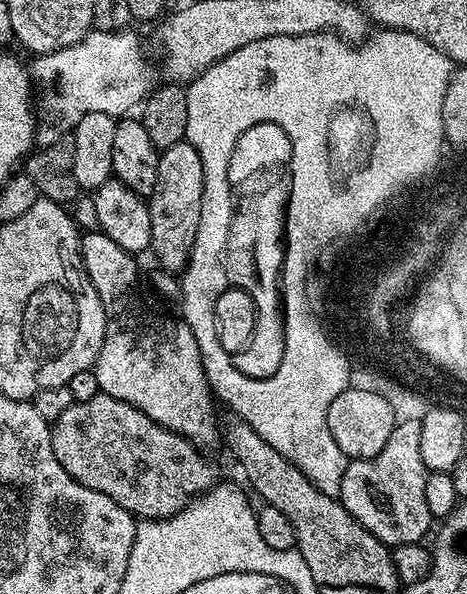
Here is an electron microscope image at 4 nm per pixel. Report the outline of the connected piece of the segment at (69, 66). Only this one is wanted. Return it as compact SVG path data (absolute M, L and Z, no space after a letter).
M91 30L80 42L64 50L43 52L31 60L34 61L29 61L28 71L33 87L37 89L36 116L40 123L36 128L36 140L39 145L51 144L73 133L80 118L87 114L99 112L122 118L133 113L130 111L145 101L155 83L154 72L134 30Z

